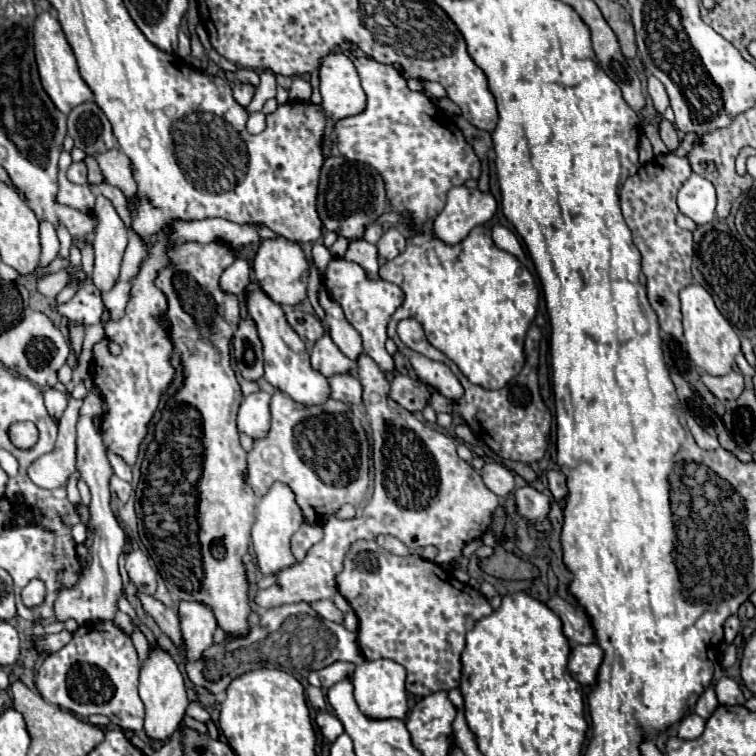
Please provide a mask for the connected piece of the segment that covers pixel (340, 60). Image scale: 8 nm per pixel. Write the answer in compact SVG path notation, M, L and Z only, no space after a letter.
M330 52L318 68L324 114L332 120L354 116L366 106L366 94L360 86L354 62L342 52Z

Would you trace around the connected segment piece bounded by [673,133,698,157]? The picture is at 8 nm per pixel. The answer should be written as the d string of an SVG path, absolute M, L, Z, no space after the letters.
M694 133L685 134L685 137L680 142L678 148L673 152L673 154L683 157L686 156L692 149L693 145L698 142L698 137Z

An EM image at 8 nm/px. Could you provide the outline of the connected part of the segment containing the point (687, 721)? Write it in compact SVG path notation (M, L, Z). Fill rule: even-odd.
M690 714L690 716L686 716L686 718L680 722L678 736L688 738L688 740L694 740L694 738L698 738L698 736L704 732L704 724L706 724L704 718L700 718L700 716L696 716L696 714Z

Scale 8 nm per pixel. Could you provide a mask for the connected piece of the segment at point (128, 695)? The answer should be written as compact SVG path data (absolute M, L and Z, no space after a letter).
M114 622L84 624L74 632L70 644L52 652L42 662L36 676L36 690L46 702L82 718L104 714L124 730L140 732L144 728L144 704L138 696L138 672L138 656L130 636Z

